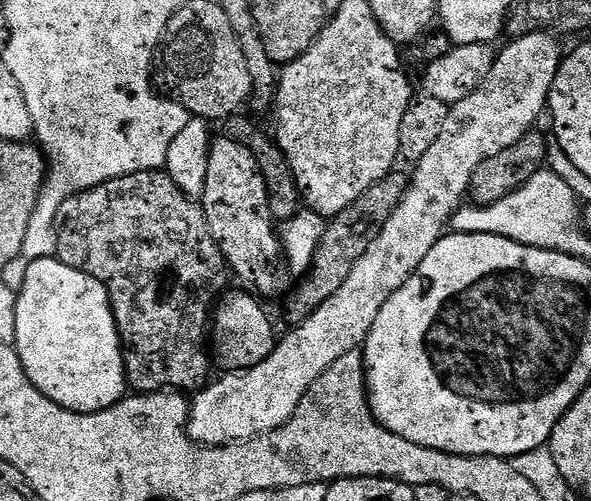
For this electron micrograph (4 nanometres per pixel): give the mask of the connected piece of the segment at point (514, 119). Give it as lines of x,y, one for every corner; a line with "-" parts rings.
536,31
511,39
507,43
509,46
497,53
496,63
492,65
490,76
486,76
484,83
473,94
466,96
466,100
451,103
446,124
442,124
442,136
438,136
430,152
426,152
426,156
415,163
413,170
416,171
411,171
408,191
402,204
394,208
394,216
390,216
386,228
382,228
358,264
354,264
350,276
346,276
346,284
342,284
342,288
338,288
338,292
334,292
334,296
330,296
330,300
326,300
326,304
322,304
305,322
293,325
292,331
277,341
274,352
270,352
262,364
249,370
225,373
225,378
205,385
191,399
186,429
193,442
201,446
230,446
258,438
261,434
271,434
292,419
302,396
306,396
314,380
330,369
334,360
342,360
346,352
363,347
386,300
390,300
390,296
394,296
394,292
398,292
398,288
410,280
422,260
430,256
430,248
434,248
434,244
438,244
438,240
444,237
452,215
469,193
474,172
478,172
483,162
498,156
498,152
518,144
518,140
525,138
535,127
532,125
539,120
540,113
545,113
554,76
566,57
566,50
560,47
559,41
561,39
551,31

